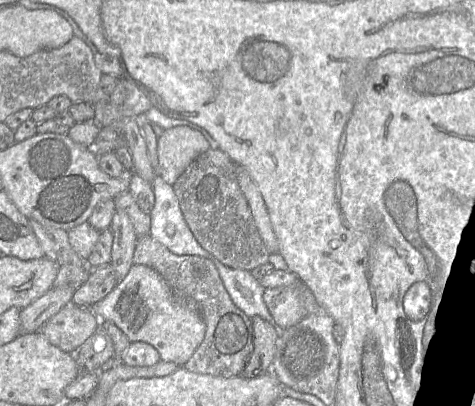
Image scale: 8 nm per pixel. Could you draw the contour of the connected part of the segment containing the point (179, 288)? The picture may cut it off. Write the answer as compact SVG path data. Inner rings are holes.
M150 235L138 237L133 263L156 270L176 295L195 307L205 322L203 341L183 367L191 372L213 376L242 376L253 351L252 322L232 301L214 263L199 255L177 255Z

